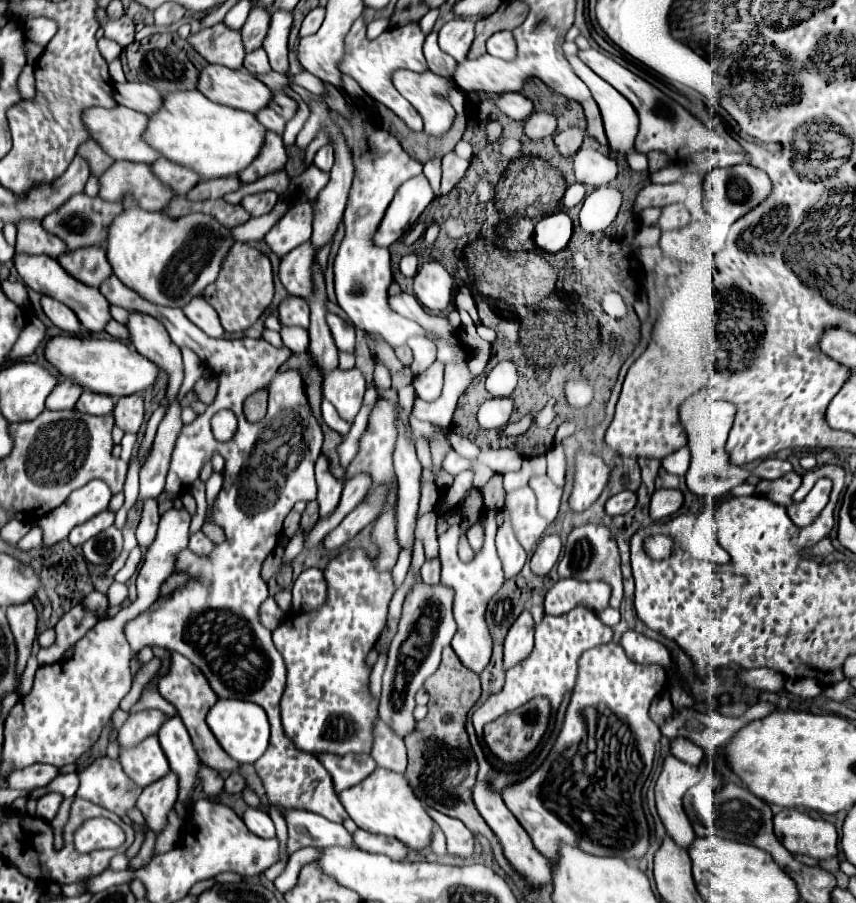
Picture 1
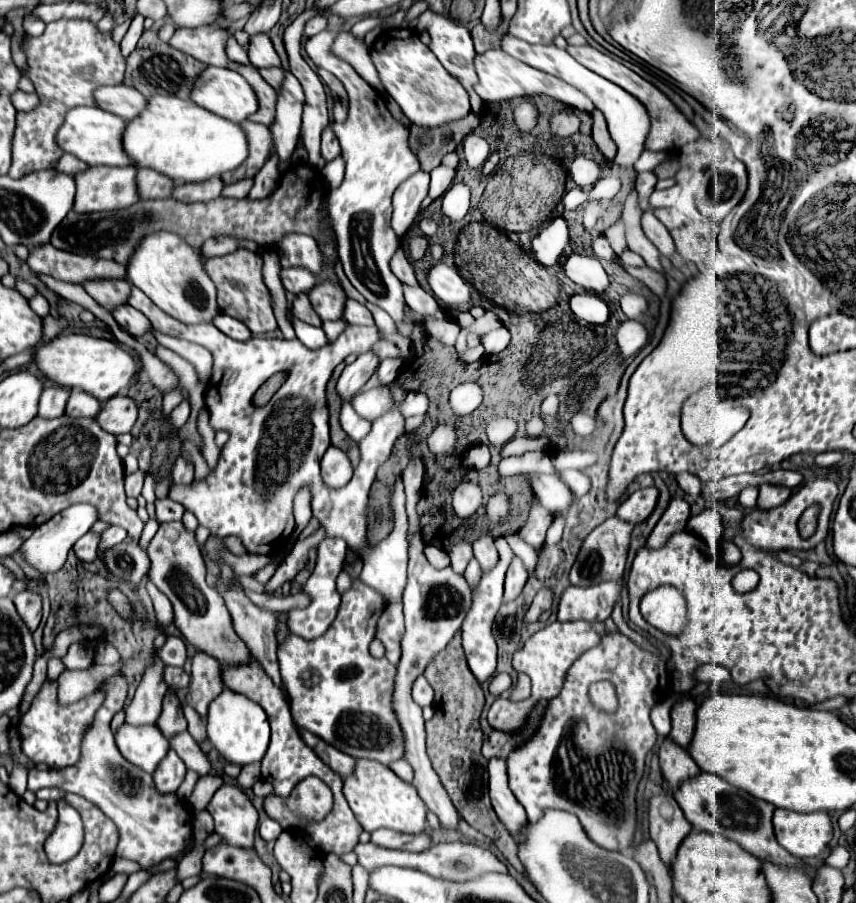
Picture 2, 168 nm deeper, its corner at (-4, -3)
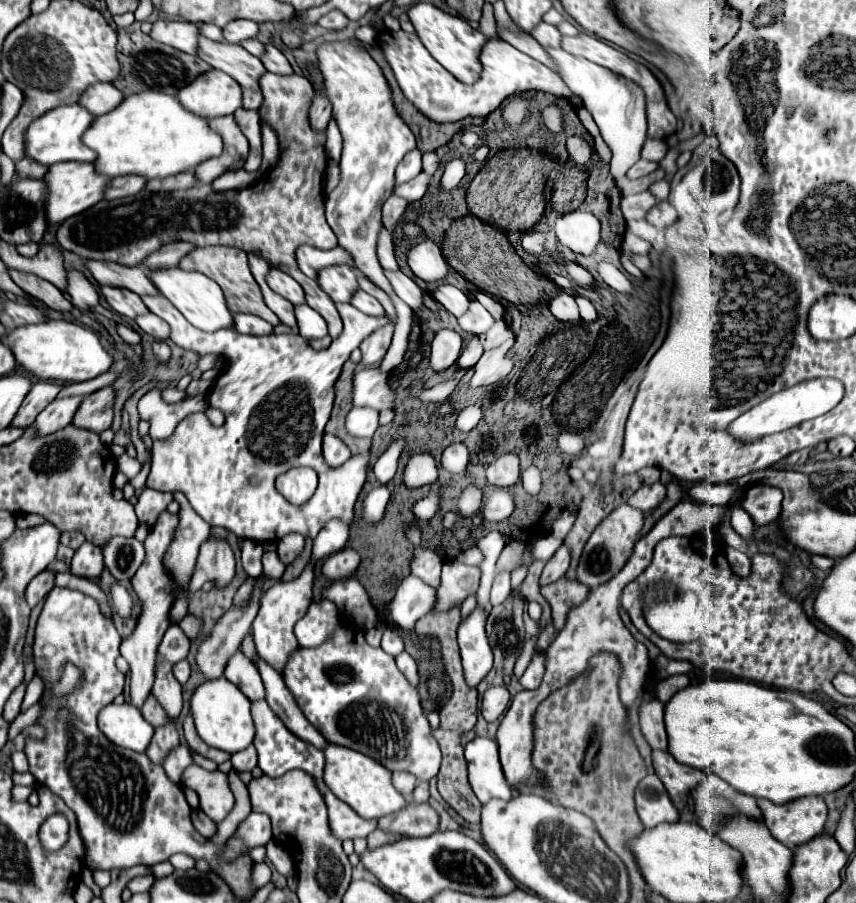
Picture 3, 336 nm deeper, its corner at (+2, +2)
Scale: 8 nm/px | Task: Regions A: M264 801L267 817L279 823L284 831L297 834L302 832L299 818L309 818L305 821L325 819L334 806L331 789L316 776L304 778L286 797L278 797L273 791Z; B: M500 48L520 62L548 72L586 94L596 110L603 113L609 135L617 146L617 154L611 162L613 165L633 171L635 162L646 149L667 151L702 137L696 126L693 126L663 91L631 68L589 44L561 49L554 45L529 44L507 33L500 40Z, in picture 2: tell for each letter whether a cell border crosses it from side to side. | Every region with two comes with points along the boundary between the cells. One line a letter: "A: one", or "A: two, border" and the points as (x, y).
A: one
B: two, border (566, 48), (566, 51), (581, 64), (610, 79), (642, 103), (650, 121), (645, 149)

